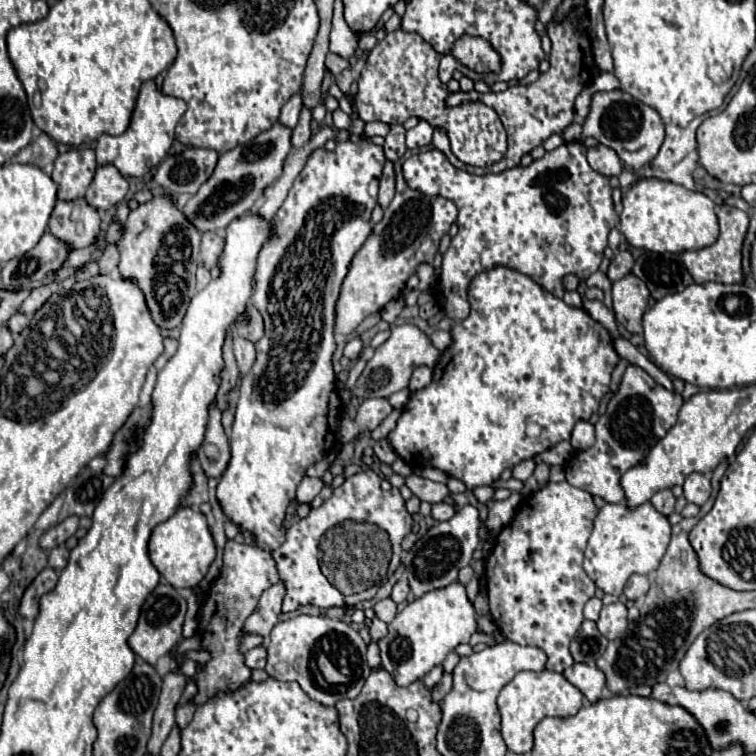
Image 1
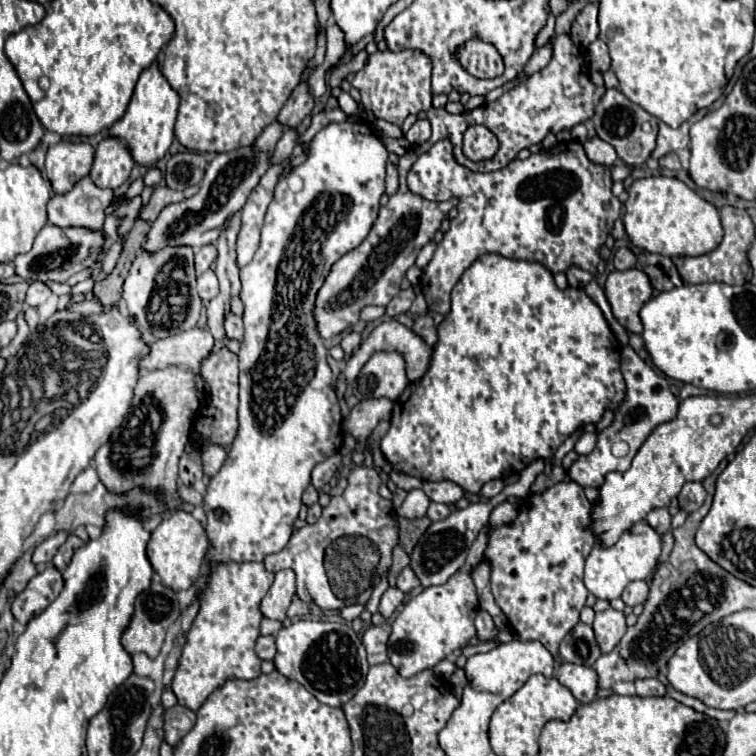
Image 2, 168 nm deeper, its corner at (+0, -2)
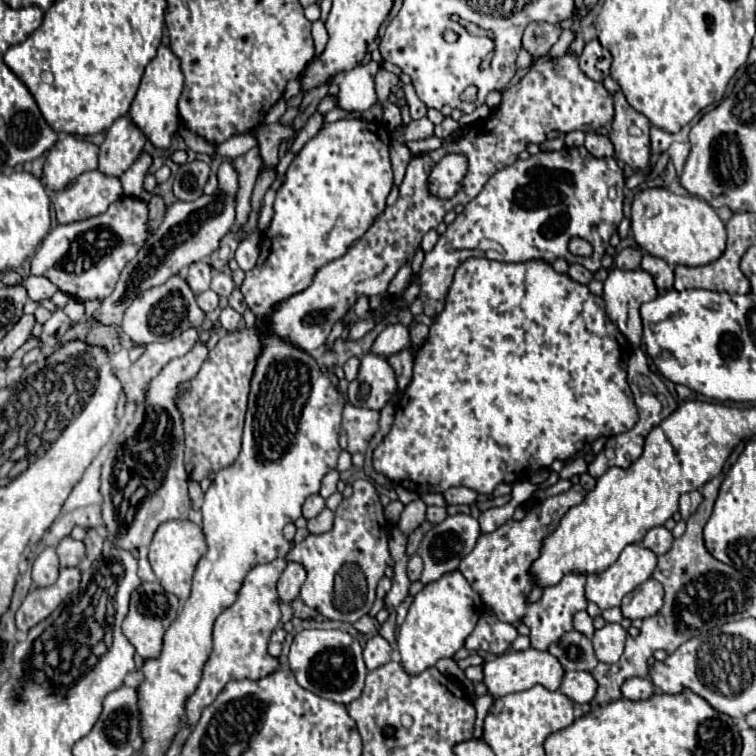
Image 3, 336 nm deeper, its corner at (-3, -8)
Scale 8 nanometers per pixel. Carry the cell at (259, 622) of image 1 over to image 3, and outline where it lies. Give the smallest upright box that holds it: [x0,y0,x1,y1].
[278,562,306,602]

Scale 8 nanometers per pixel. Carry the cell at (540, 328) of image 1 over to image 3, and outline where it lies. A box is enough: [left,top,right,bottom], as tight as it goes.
[372,258,638,494]

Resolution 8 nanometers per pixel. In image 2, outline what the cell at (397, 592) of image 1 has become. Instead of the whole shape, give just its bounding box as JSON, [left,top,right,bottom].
[397,566,419,594]

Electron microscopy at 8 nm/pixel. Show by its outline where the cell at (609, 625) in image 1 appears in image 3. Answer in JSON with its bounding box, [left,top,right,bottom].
[592,624,626,664]

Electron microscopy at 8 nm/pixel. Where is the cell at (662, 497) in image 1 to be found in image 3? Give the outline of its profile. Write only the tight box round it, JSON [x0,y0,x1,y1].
[642,526,674,556]

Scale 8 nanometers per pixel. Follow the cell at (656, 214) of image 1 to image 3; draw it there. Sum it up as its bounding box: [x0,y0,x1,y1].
[632,188,726,266]

